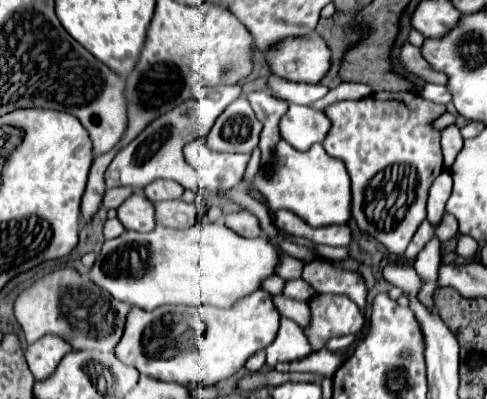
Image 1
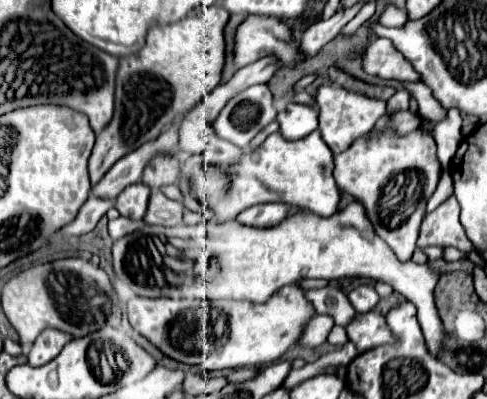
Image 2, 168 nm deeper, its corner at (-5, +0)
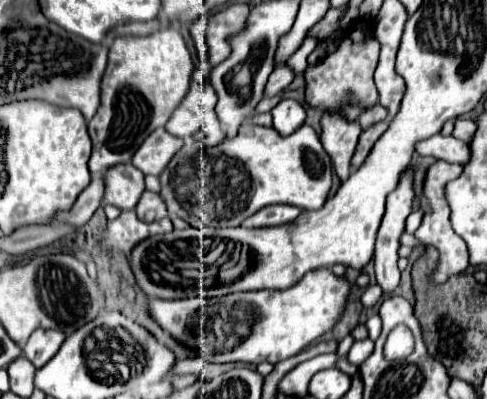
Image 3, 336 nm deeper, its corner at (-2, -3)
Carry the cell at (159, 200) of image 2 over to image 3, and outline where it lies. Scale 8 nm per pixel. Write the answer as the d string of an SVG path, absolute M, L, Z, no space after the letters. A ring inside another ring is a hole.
M152 191L142 193L142 199L138 201L136 213L138 213L138 219L142 219L142 221L158 221L168 215L162 197Z

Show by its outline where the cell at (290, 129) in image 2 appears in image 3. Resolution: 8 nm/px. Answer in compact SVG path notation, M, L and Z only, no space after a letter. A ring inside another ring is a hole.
M282 99L272 109L272 117L274 117L274 129L280 135L290 135L290 133L294 133L304 123L306 111L304 111L304 107L298 101Z

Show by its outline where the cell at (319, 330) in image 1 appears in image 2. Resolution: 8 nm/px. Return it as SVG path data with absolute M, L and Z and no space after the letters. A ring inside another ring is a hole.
M367 312L367 314L357 314L347 326L347 336L355 344L357 352L365 352L369 348L393 342L393 336L387 328L385 316L377 312Z

